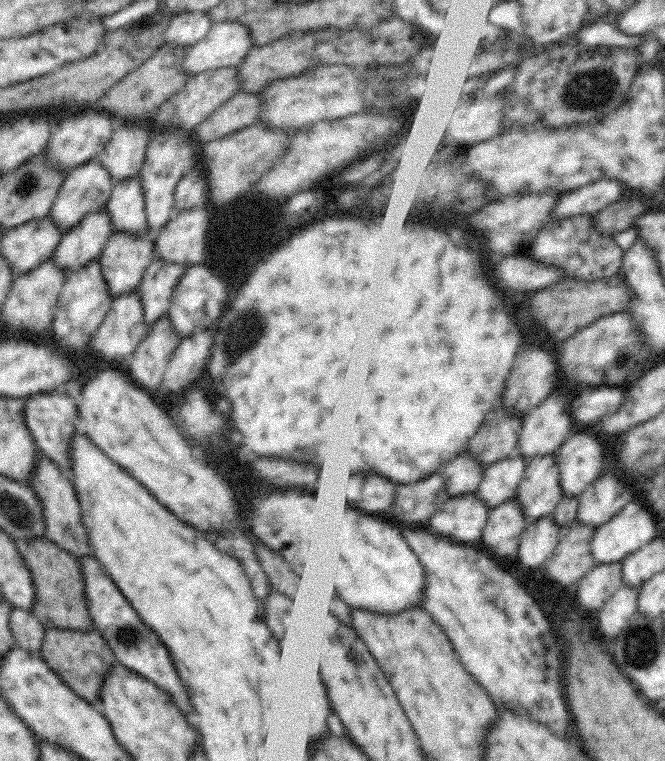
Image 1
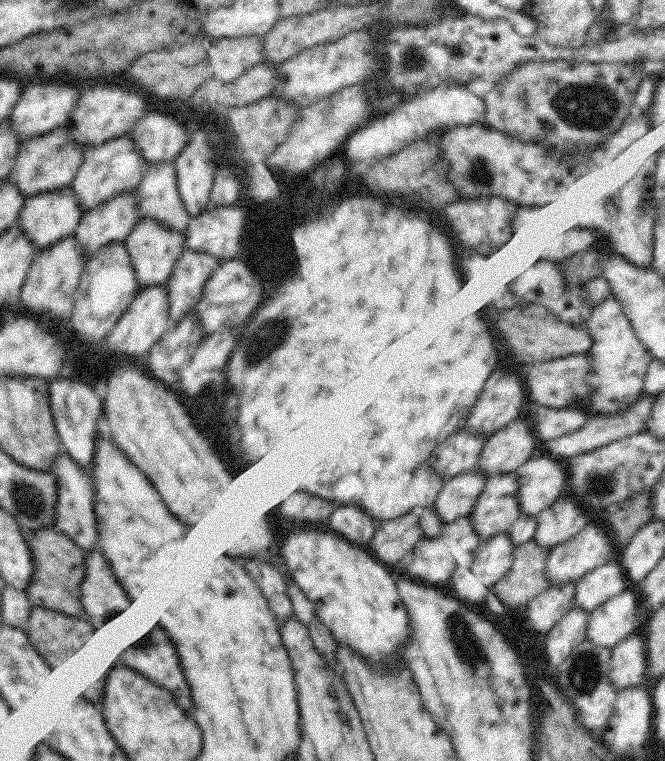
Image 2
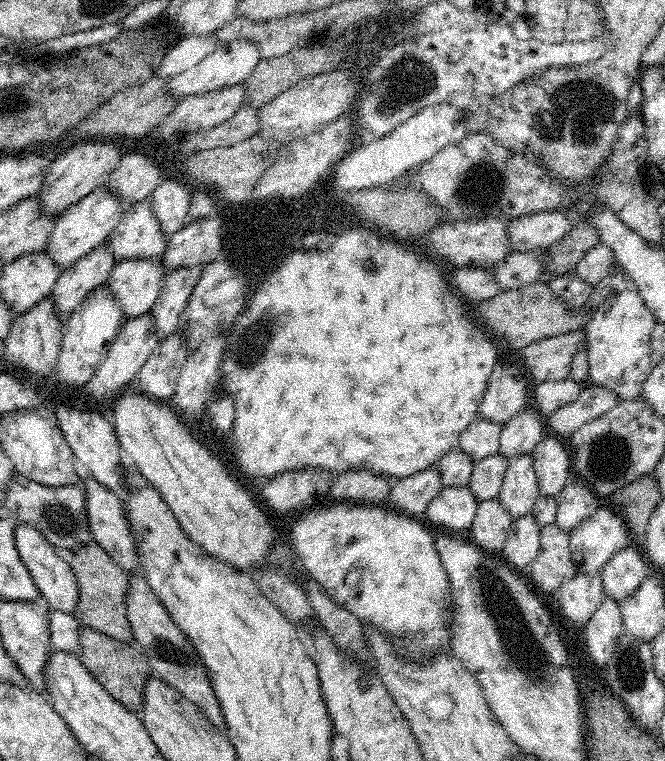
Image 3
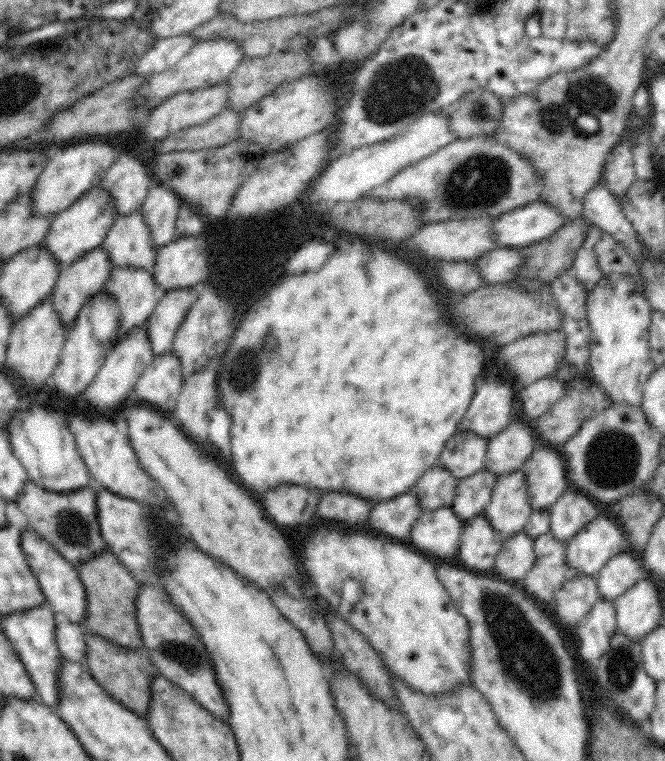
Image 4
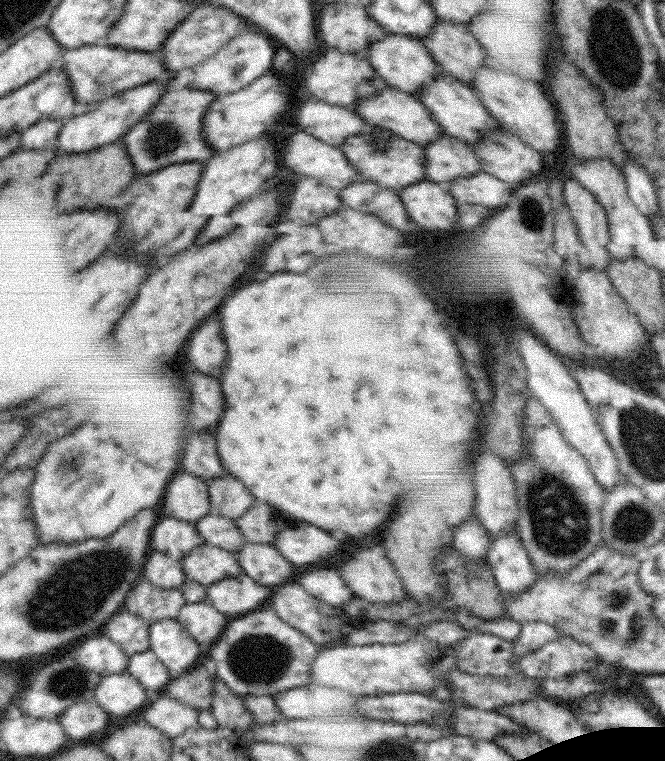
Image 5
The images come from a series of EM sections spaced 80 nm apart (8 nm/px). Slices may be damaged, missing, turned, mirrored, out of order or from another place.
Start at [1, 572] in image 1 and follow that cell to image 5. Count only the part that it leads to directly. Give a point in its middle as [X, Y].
[81, 135]

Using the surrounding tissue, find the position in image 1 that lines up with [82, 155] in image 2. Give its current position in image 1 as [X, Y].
[53, 193]

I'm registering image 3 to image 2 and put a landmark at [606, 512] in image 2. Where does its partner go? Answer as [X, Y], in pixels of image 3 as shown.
[617, 486]

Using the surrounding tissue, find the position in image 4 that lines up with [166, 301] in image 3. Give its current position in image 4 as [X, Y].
[163, 310]

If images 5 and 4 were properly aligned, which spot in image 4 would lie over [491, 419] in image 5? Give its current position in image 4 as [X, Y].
[369, 244]

